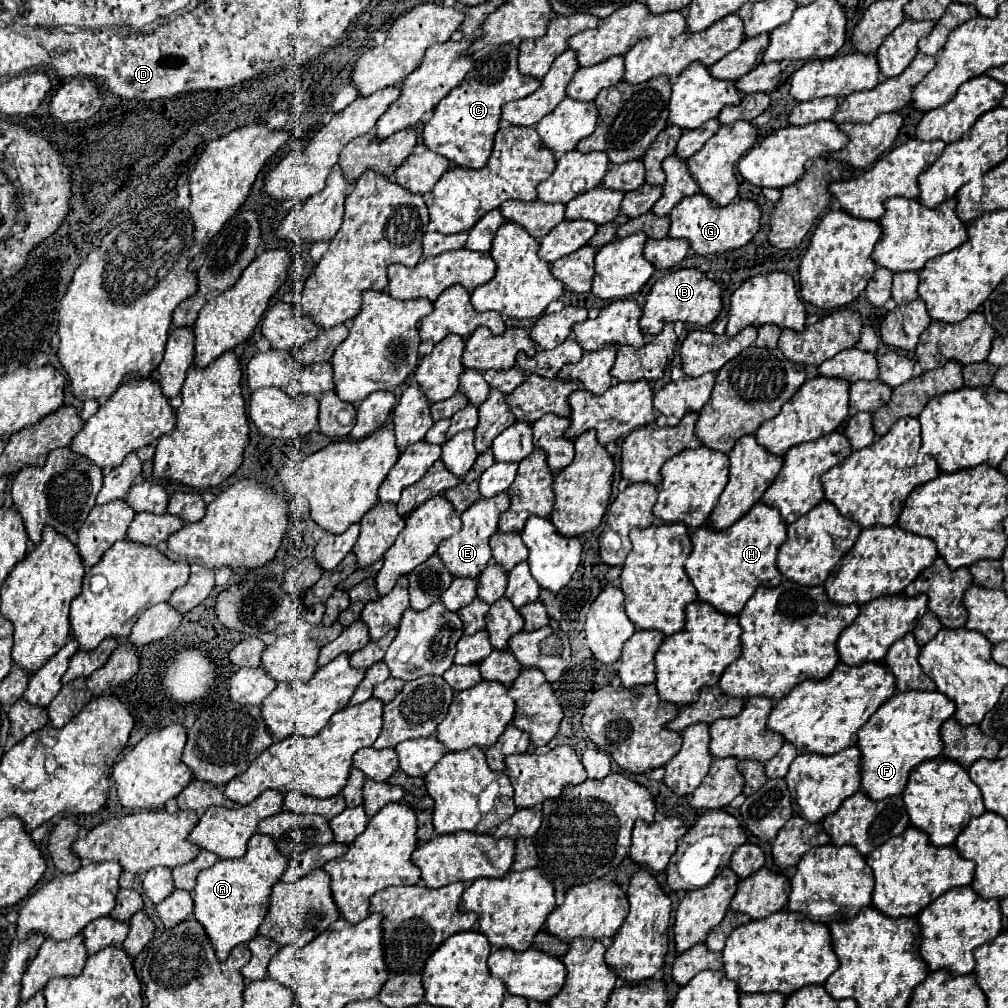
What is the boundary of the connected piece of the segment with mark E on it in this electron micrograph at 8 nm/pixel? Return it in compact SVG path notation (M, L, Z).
M498 493L490 499L478 499L462 513L462 529L456 535L452 535L450 539L444 539L438 547L438 555L442 557L444 565L448 567L448 571L454 577L478 577L484 571L484 567L492 559L488 539L490 539L490 535L494 535L498 531L498 517L508 507L510 507L510 495Z

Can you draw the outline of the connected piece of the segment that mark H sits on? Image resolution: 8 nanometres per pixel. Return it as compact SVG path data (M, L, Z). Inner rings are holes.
M758 501L742 519L738 519L728 529L718 531L710 525L702 525L698 529L692 529L690 539L692 539L692 553L688 555L684 565L686 573L690 575L690 581L698 591L698 599L704 603L710 603L720 613L738 615L758 587L778 587L782 581L782 575L776 567L776 553L778 553L778 547L786 541L786 523L778 509L772 509L762 501Z

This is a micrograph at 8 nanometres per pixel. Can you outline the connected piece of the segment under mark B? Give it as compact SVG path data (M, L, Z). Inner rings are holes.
M678 269L678 271L672 271L664 279L654 283L654 287L648 293L646 303L644 303L640 327L642 327L642 331L658 335L662 331L662 327L670 321L688 321L688 323L698 323L698 325L710 325L720 315L720 311L722 311L722 289L720 289L720 285L714 279L708 279L706 273L702 273L698 269Z

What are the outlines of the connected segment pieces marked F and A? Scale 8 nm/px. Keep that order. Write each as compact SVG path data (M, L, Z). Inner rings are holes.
M904 691L892 695L860 729L858 749L862 753L862 789L870 799L900 795L908 783L910 771L922 761L942 753L940 725L954 715L952 699L938 691Z
M254 833L248 841L248 851L242 859L220 859L216 865L200 871L194 887L194 917L204 925L218 959L226 961L230 951L256 937L260 923L266 917L272 885L278 883L288 867L284 857L270 835Z

